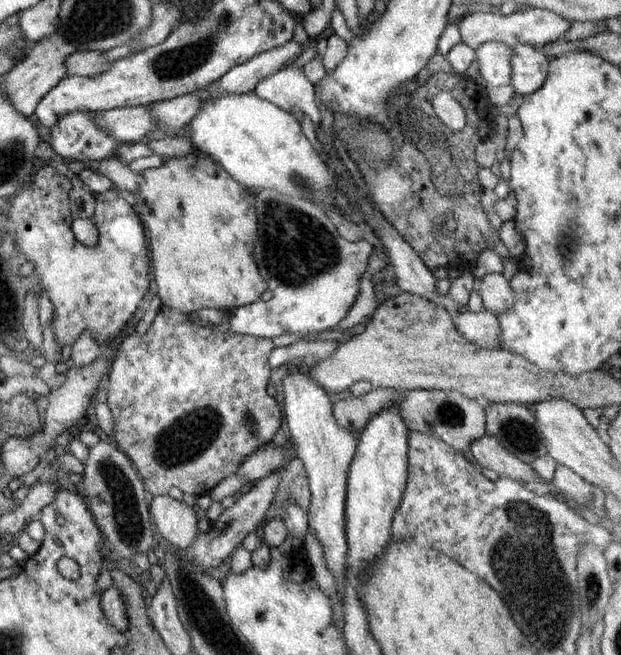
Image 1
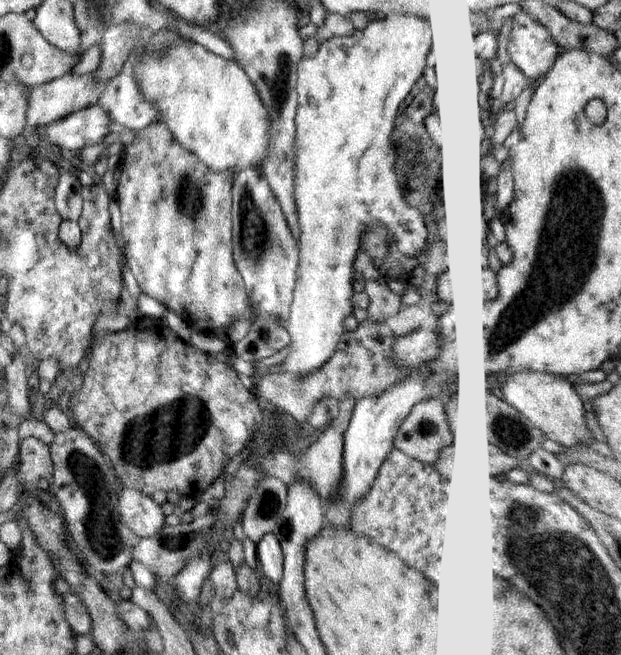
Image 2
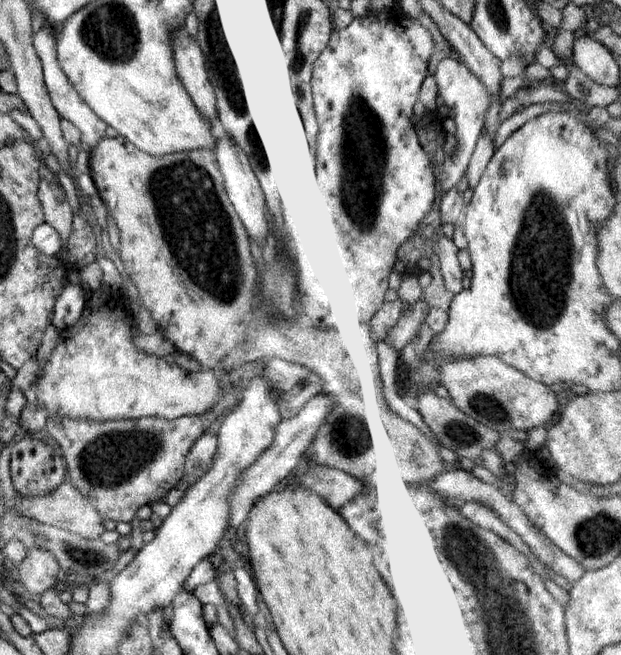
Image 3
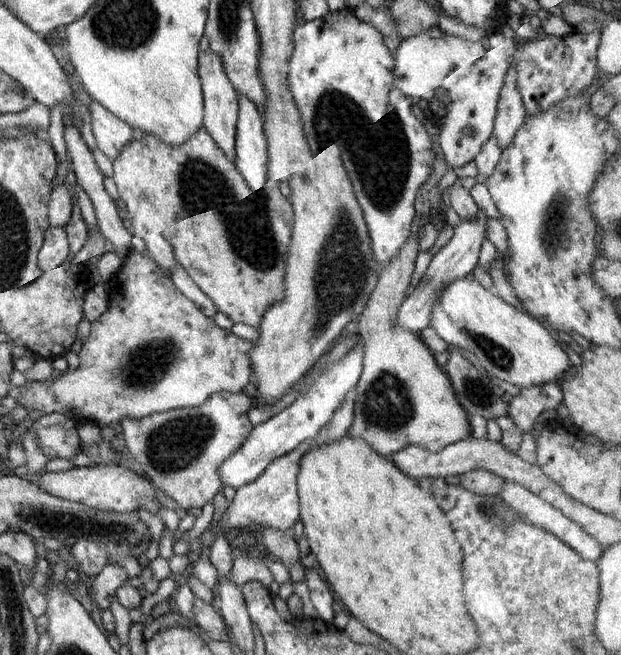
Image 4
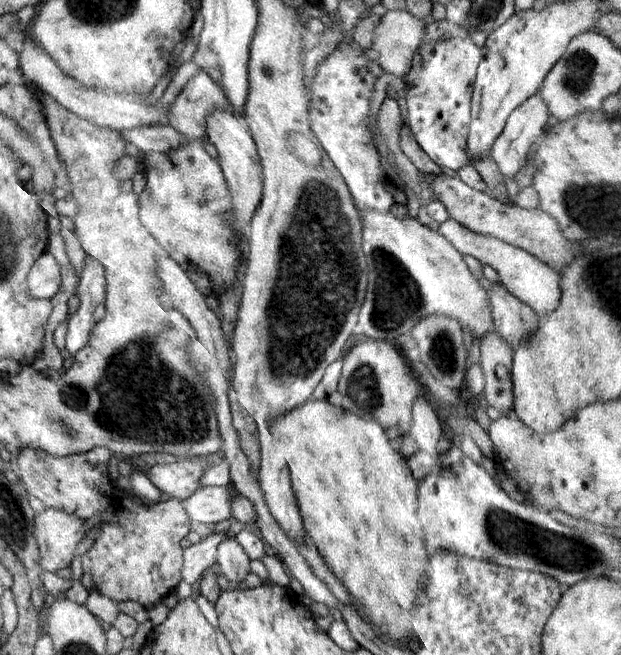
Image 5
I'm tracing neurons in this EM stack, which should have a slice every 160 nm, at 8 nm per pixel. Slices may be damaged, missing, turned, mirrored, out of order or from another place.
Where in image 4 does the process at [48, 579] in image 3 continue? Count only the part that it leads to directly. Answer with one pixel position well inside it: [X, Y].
[111, 579]

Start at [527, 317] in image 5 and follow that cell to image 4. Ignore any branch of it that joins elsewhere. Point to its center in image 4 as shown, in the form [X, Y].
[523, 413]

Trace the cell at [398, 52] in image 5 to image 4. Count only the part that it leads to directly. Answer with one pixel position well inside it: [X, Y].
[415, 18]

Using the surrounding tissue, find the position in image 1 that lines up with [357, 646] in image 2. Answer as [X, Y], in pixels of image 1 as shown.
[400, 629]

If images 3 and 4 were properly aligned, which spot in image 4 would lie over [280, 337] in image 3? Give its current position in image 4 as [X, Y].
[334, 301]

